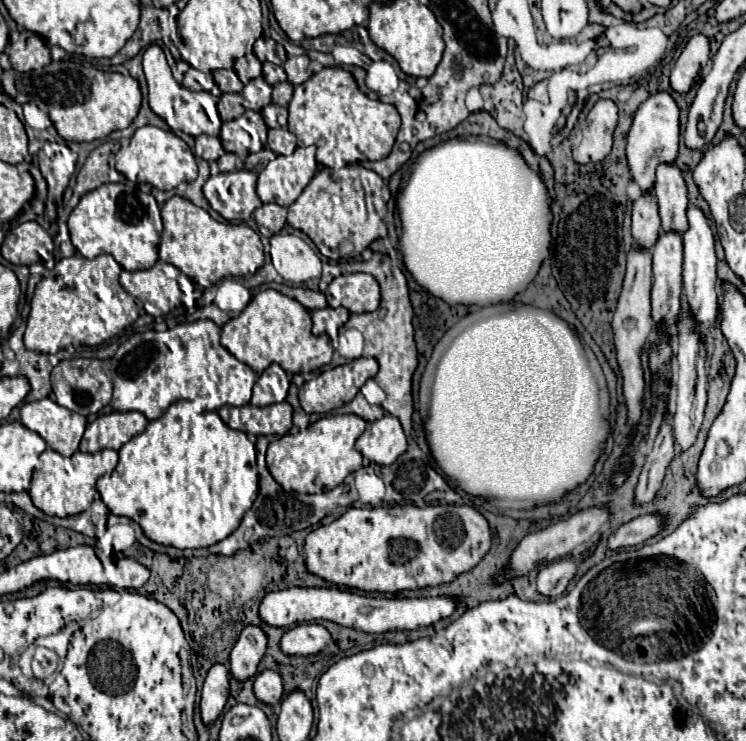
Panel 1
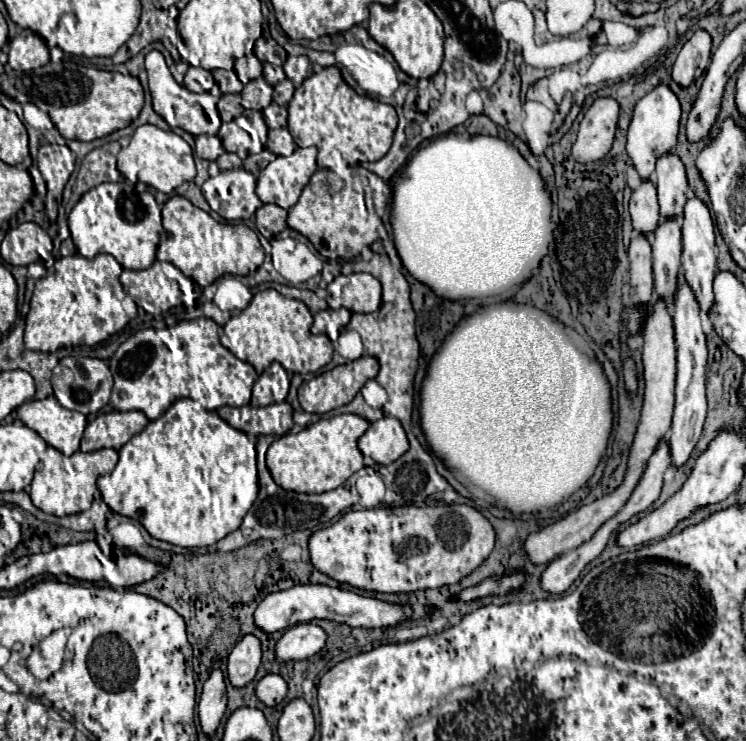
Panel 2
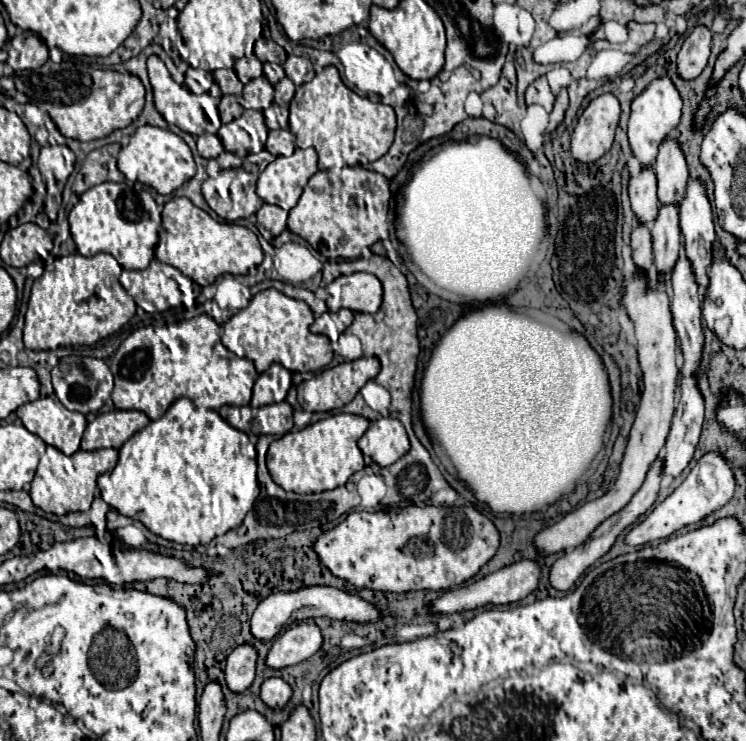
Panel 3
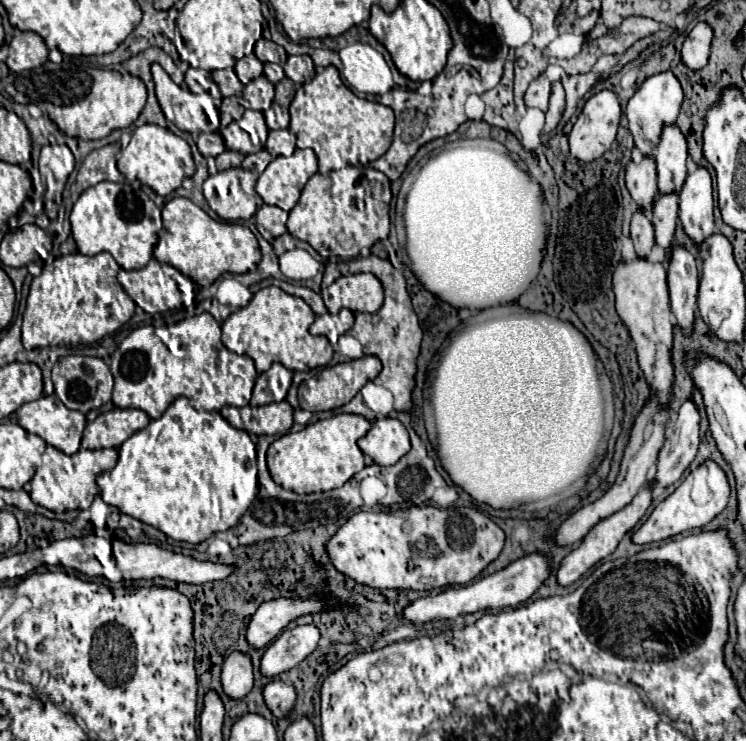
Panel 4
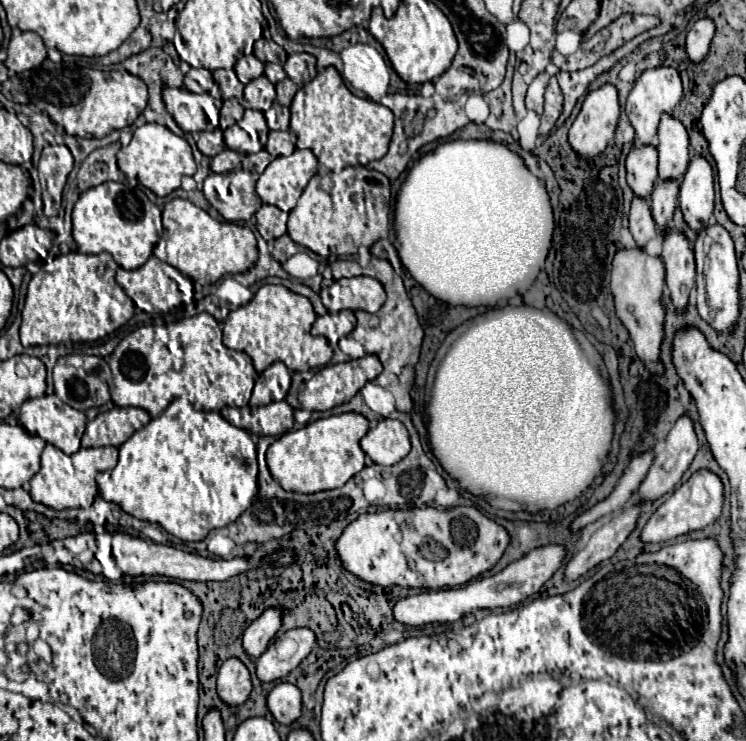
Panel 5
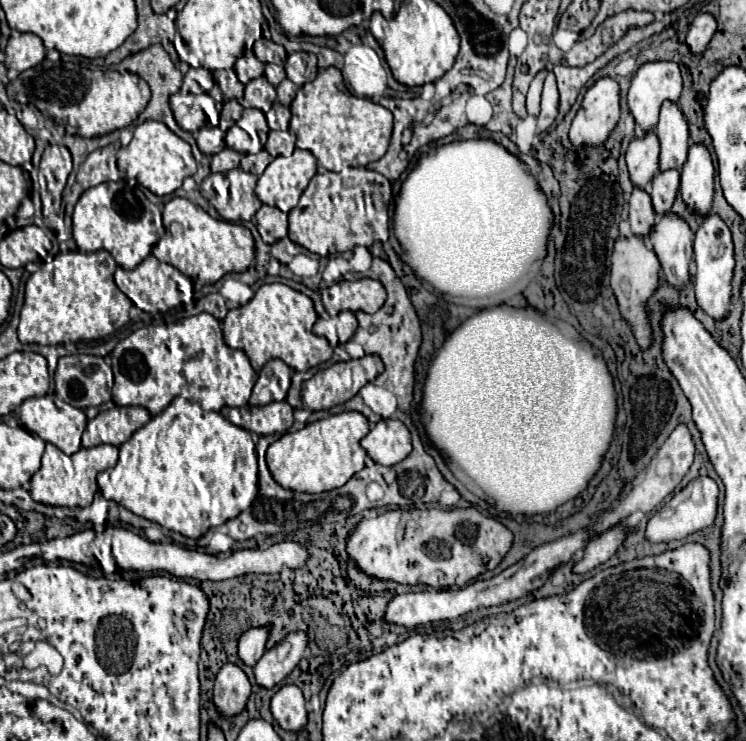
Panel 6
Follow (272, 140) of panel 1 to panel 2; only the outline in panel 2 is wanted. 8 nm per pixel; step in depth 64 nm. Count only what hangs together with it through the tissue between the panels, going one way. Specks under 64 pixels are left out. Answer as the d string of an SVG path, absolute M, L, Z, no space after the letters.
M278 128L269 130L266 148L278 156L290 156L296 144L287 128Z

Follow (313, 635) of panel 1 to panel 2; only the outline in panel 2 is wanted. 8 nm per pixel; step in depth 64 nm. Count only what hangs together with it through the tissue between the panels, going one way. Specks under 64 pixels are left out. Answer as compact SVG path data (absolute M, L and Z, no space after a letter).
M296 624L284 632L284 636L276 644L276 658L280 662L286 660L306 660L320 652L326 644L326 632L314 624Z

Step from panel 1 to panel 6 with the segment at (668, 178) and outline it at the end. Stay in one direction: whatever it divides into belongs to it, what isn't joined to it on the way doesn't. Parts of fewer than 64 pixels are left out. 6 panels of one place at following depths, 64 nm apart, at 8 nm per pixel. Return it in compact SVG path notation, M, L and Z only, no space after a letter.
M664 102L660 110L660 122L656 126L660 142L660 170L680 170L688 156L688 124L680 108L672 102Z

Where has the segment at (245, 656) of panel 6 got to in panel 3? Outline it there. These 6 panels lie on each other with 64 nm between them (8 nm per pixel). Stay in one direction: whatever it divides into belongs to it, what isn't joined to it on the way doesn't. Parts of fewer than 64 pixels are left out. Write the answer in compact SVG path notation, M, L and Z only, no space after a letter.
M304 586L296 592L278 592L278 594L270 594L268 598L264 598L252 616L252 634L260 640L272 640L278 632L290 628L292 624L308 620L308 618L318 618L318 616L368 624L368 622L380 620L382 612L374 604L368 604L366 600L350 592L342 592L330 586Z

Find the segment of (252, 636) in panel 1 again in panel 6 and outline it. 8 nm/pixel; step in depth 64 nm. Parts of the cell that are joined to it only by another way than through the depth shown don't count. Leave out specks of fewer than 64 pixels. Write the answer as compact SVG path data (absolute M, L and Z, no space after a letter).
M232 662L224 664L214 682L214 704L222 716L236 716L244 710L252 686L244 670Z

